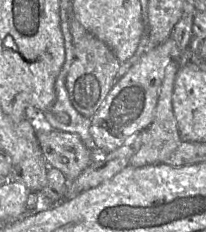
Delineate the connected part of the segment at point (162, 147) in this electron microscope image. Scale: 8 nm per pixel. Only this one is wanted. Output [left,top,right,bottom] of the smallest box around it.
[129,60,182,167]

